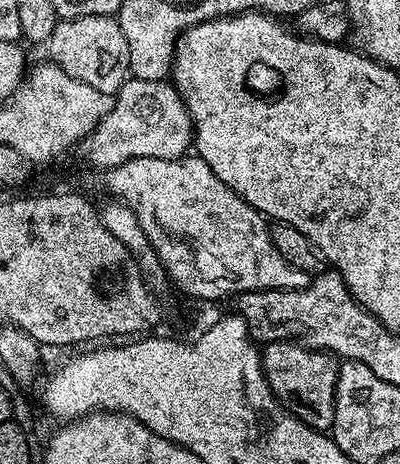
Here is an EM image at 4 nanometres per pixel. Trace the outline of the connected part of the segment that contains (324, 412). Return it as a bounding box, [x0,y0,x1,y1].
[262,339,340,433]

